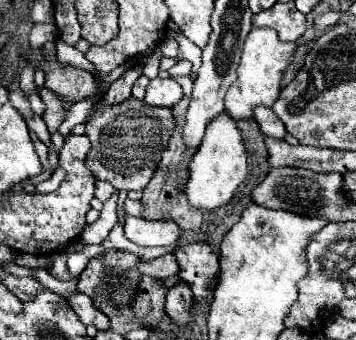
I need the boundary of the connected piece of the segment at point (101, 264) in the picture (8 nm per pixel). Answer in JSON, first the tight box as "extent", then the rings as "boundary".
{"extent":[77,251,141,317],"boundary":[[[107,251],[101,257],[93,257],[87,263],[87,267],[83,269],[83,273],[79,275],[77,291],[91,297],[95,307],[99,311],[103,311],[107,317],[117,317],[117,315],[121,315],[123,309],[131,307],[131,303],[137,295],[137,287],[141,281],[141,273],[137,271],[139,261],[141,259],[137,255],[125,253],[125,251]]]}

